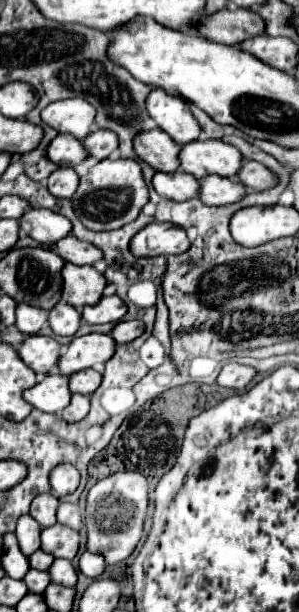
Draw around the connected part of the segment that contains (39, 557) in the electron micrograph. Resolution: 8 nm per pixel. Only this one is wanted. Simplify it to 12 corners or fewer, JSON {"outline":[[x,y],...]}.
{"outline":[[42,549],[28,557],[32,569],[46,571],[54,557]]}

